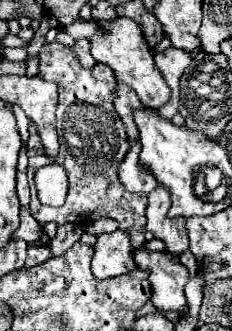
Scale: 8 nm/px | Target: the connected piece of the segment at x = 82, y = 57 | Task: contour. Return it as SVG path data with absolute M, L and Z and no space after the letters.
M85 38L77 40L75 46L71 48L71 52L75 54L75 58L79 60L79 64L81 64L83 68L93 68L93 66L95 66L95 60L93 60L93 56L91 56L89 50L91 50L91 42L85 40Z

